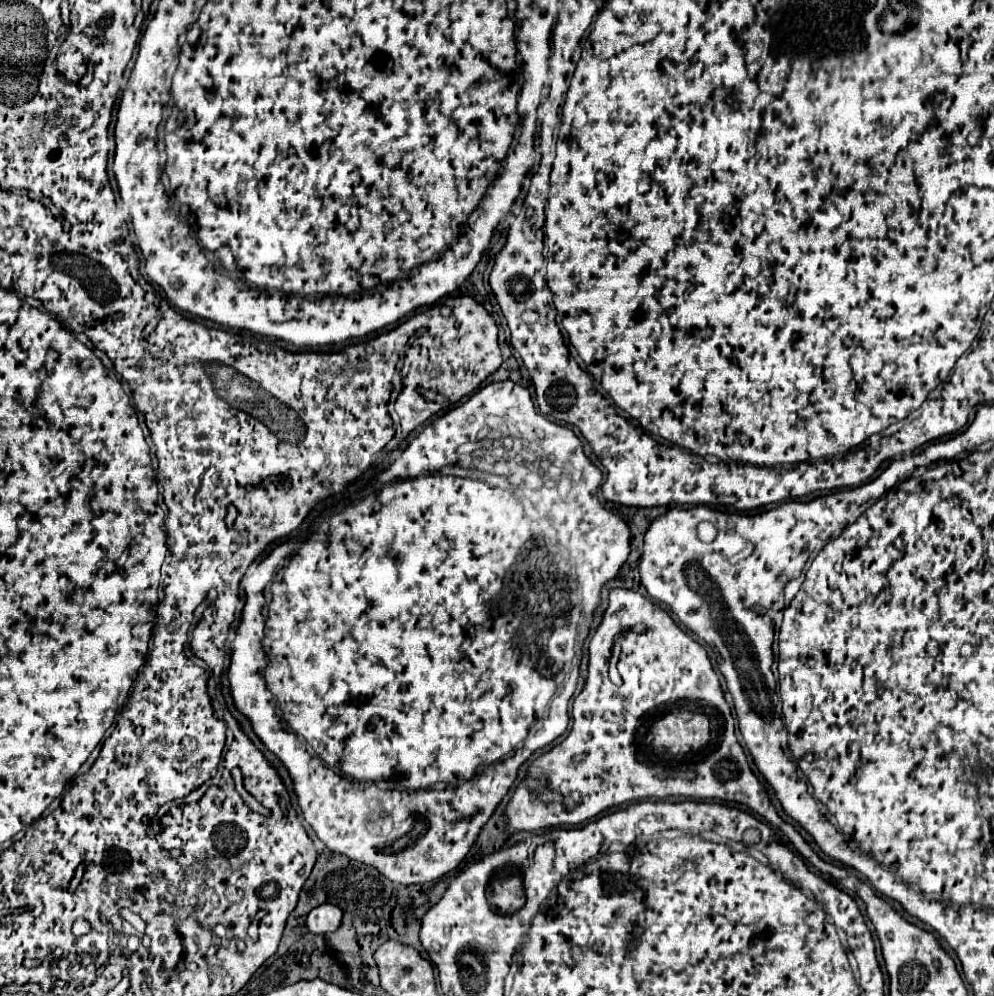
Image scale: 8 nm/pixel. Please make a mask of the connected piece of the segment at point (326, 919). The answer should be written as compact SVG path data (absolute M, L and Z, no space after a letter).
M326 903L326 905L320 905L308 913L306 927L312 933L324 935L324 933L336 931L340 927L340 919L342 919L342 909L338 905Z

